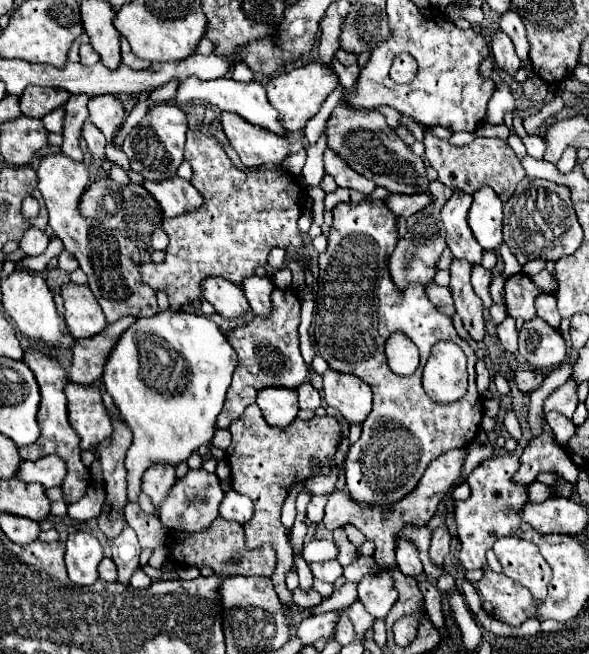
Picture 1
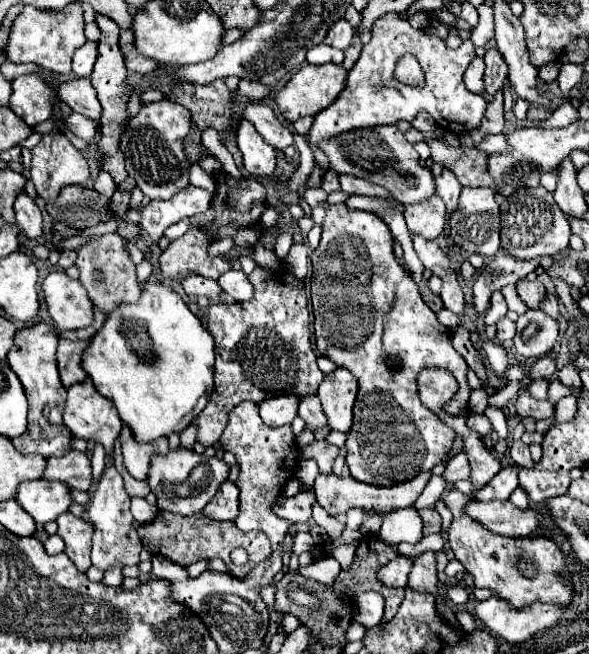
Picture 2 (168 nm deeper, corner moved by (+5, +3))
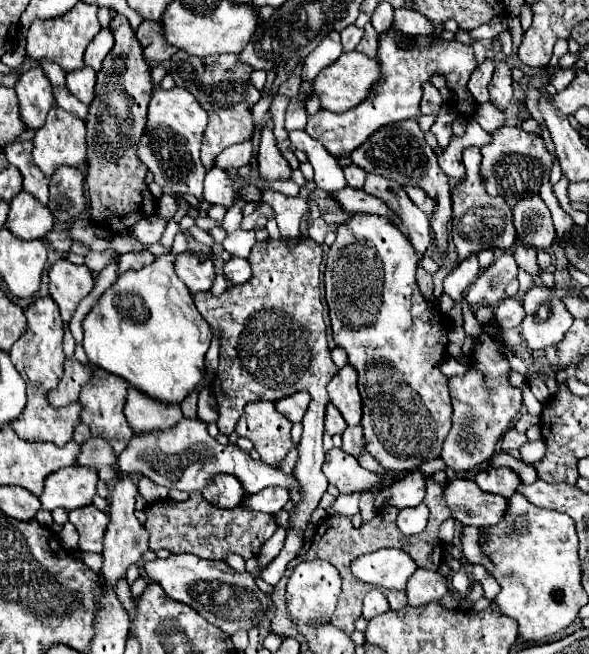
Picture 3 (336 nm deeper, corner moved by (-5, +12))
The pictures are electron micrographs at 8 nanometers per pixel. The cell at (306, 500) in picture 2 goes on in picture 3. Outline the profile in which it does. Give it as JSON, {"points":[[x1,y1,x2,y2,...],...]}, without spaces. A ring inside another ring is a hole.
{"points":[[264,488,258,494,246,494,244,506,256,512,266,512,266,514,276,514,282,508,286,508,290,502,290,494,284,488]]}

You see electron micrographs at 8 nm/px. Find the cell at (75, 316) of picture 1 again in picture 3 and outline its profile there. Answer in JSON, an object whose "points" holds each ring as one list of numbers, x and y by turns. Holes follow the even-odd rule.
{"points":[[66,258,52,264,48,270,48,286,50,296,60,308,64,326,70,322,76,306,92,292,94,278,86,266,76,266]]}

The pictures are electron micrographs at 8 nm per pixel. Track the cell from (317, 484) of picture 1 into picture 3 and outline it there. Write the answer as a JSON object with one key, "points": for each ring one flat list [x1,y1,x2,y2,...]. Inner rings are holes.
{"points":[[348,426,342,434,342,450,352,456,360,456,364,452,364,440,362,440,362,428,360,426]]}

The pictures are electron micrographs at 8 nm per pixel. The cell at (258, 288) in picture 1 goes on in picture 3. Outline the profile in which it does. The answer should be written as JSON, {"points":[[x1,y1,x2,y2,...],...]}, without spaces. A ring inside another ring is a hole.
{"points":[[234,256,224,264,224,276,232,284,246,284,252,278,252,268,250,268,248,260]]}

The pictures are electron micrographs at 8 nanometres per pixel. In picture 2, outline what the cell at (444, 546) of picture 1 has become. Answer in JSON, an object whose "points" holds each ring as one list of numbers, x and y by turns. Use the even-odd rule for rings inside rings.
{"points":[[426,551,416,557,416,563,410,571,408,585,412,591,438,595,438,577,436,577,436,557,432,551]]}

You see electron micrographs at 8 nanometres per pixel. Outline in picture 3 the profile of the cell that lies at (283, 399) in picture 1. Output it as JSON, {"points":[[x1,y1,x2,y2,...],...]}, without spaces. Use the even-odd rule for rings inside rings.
{"points":[[298,392,294,396,286,396,282,400,276,402,276,410,280,414,284,414,290,422,302,422,306,408,310,402,310,394,308,392]]}

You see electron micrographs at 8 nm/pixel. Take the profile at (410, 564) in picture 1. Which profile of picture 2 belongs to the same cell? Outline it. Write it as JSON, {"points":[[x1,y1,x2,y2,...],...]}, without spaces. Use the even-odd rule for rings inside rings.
{"points":[[398,557,382,565,376,571,376,579,386,587,406,587,410,569,412,569,412,561,408,557]]}

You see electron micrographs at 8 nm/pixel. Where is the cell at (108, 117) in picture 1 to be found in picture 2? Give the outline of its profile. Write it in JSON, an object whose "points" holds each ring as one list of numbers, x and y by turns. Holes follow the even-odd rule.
{"points":[[72,79,58,85,58,99,66,103,72,111,82,113,84,117,98,121,102,107,96,97,96,91,90,79]]}

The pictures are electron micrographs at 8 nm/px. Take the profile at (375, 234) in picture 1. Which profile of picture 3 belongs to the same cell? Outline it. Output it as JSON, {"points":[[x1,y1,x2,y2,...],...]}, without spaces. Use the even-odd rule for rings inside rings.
{"points":[[352,214,344,224,338,224,336,228,336,242,328,250,326,258,326,272,324,272,324,286,326,286,326,302,330,308,330,322,332,322,332,334,336,346,344,348,348,354,348,362,356,368,358,372,358,388,364,404,364,416,362,416,362,428,364,428,364,442,366,442,366,452,372,454,378,464,390,472,412,472,420,464,430,462,434,458,440,458,442,452,442,442,446,434,452,428,452,394,448,388,448,376,440,372,442,362,446,360,446,346,448,346,448,332,452,328,448,316,440,314,420,292,416,284,416,268,418,268,418,254,408,242,408,238,384,216,376,214]]}

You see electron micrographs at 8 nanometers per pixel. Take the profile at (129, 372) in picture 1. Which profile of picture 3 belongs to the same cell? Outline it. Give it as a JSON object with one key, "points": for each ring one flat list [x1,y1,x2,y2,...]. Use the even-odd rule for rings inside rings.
{"points":[[176,234,170,254,158,256,150,266,136,272,126,272,118,282,108,288,92,312,84,318,84,350,94,366,104,368,110,374,124,378,132,388,146,394,162,404,180,404,184,398,196,390,206,376,206,350,212,340,212,330,202,314,196,310,194,300,186,284,174,272,174,260,178,254,188,250,186,236]]}

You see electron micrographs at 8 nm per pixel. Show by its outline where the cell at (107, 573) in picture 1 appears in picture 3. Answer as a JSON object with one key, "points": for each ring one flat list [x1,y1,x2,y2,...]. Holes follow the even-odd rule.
{"points":[[78,550,78,554,84,558,84,564,86,564,92,572,100,574,100,570,102,570,102,556,100,556,100,554,88,554,88,552,80,552,80,550]]}

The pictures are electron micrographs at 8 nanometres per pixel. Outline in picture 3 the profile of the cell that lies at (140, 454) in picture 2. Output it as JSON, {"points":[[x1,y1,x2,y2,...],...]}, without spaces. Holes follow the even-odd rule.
{"points":[[134,388,128,390,128,404,124,406,124,414,134,434,162,432,182,420,180,408,162,408,162,404,154,404,154,400,150,402,146,396,138,396]]}

